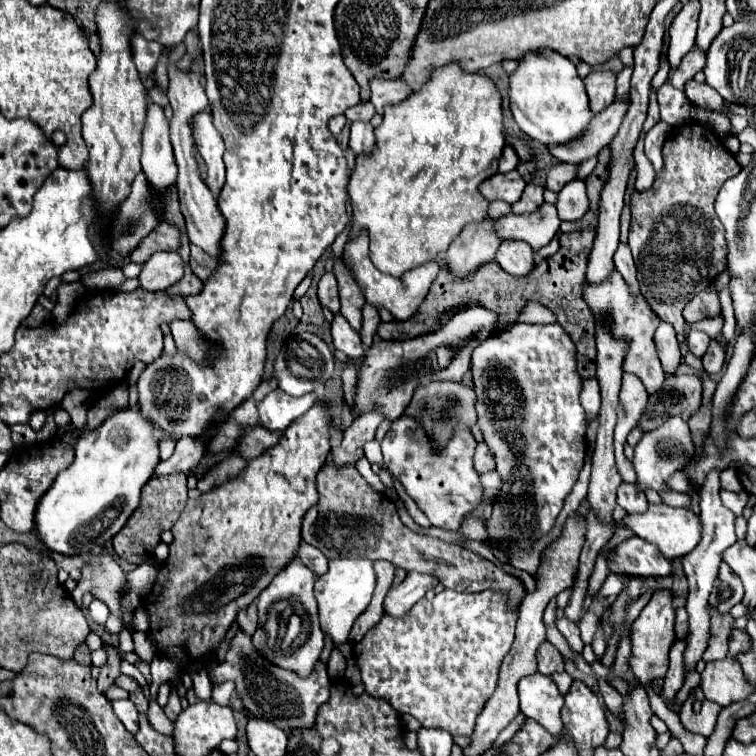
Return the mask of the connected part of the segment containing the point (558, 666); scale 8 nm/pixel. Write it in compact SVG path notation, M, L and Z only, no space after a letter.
M549 642L541 644L541 654L537 654L537 664L541 674L555 674L563 670L563 656L557 652L557 648Z

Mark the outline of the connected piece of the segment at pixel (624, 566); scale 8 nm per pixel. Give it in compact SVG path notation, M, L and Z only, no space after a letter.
M633 536L619 546L615 546L609 556L609 570L639 574L639 576L669 576L673 564L669 558L663 558L655 546L649 546L641 538Z

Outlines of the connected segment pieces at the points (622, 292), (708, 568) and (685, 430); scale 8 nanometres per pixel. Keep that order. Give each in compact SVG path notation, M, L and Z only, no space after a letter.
M613 272L611 280L597 286L597 288L591 288L591 286L585 286L583 290L583 298L587 300L589 308L593 310L593 314L599 314L599 312L605 312L605 314L611 314L607 316L611 322L613 322L613 330L615 334L631 340L631 348L623 360L623 372L633 372L635 376L639 376L647 388L649 394L657 392L665 380L663 376L663 370L661 370L661 362L657 358L657 350L655 350L655 344L653 344L653 332L659 324L659 318L651 312L649 304L641 298L641 296L631 296L627 284L623 282L621 274L619 272Z
M711 470L701 486L701 492L699 492L699 506L701 506L701 524L703 524L703 538L699 542L699 546L685 554L683 556L683 570L685 570L685 576L689 580L689 596L687 596L687 614L689 614L689 634L687 634L687 652L685 652L685 662L687 662L687 670L695 668L695 664L701 660L701 654L703 650L707 648L707 638L709 638L709 612L707 612L707 598L711 594L711 588L713 588L713 582L717 578L717 570L719 570L719 564L723 560L723 552L735 544L737 536L735 536L735 530L733 530L733 524L735 524L735 514L731 510L727 510L723 504L721 504L721 498L719 498L719 474L721 470Z
M673 416L667 422L663 422L663 426L645 432L645 436L641 438L641 442L635 446L635 454L633 454L633 466L637 472L637 486L639 490L655 490L655 492L663 492L669 490L669 476L675 474L677 470L685 470L685 466L689 466L695 458L695 444L691 440L691 432L689 426L683 418Z

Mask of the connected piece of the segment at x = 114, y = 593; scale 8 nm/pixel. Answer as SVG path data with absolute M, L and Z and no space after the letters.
M95 548L93 558L85 564L83 578L71 593L71 597L81 608L83 594L91 592L95 598L105 602L113 614L121 616L123 628L131 628L133 614L125 616L119 604L123 586L125 586L125 572L117 566L117 562L109 554L105 554L101 548Z

